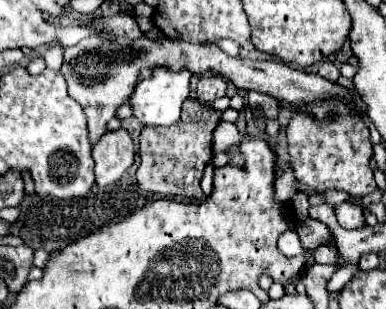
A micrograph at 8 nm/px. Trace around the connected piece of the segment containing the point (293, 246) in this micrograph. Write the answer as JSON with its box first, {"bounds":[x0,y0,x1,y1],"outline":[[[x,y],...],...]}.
{"bounds":[277,229,315,269],"outline":[[[288,229],[281,234],[277,241],[277,246],[279,250],[287,257],[297,255],[302,255],[305,257],[305,259],[307,259],[307,269],[309,269],[309,267],[315,263],[314,257],[311,253],[307,253],[307,249],[303,249],[298,234],[293,231],[295,231],[295,229]]]}

